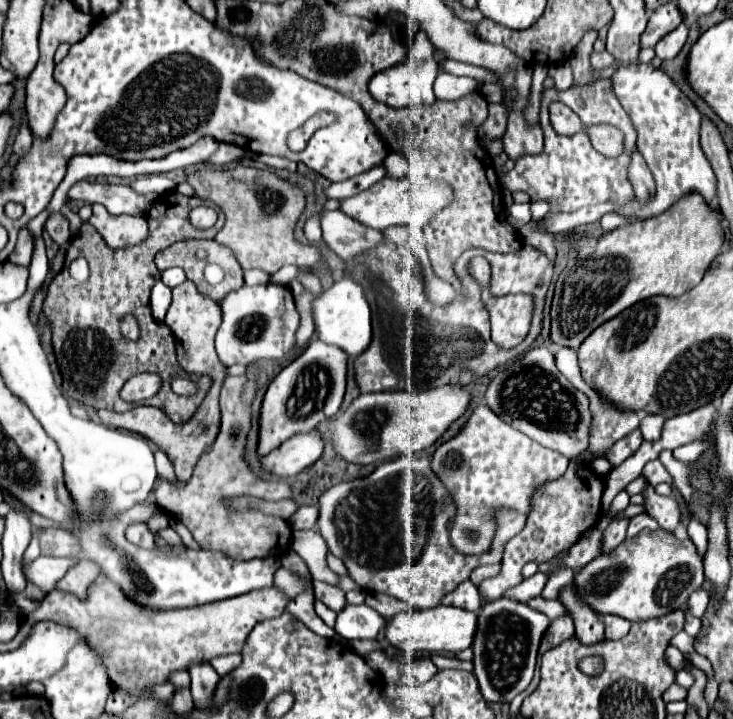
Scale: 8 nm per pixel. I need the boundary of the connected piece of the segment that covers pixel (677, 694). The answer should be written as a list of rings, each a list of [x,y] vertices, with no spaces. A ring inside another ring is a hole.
[[[672,683],[666,693],[664,693],[664,701],[670,703],[672,701],[682,701],[686,697],[686,689],[684,687],[678,687],[678,683]]]

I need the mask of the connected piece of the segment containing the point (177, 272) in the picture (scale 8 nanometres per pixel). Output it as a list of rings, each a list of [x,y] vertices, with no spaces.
[[[172,267],[172,269],[162,271],[162,283],[168,285],[168,287],[176,287],[176,285],[180,285],[184,281],[186,281],[186,275],[184,275],[184,271],[180,267]]]

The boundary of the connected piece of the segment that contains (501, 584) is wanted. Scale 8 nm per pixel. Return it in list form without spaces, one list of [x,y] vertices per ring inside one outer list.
[[[492,577],[492,579],[486,579],[482,585],[480,585],[480,595],[486,599],[486,601],[496,601],[504,595],[504,591],[516,587],[520,583],[520,577]]]

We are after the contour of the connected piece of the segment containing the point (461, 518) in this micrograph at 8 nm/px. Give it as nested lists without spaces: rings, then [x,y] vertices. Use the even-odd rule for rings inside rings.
[[[478,405],[458,435],[436,449],[432,469],[458,503],[458,515],[450,531],[452,545],[462,553],[484,553],[490,549],[496,531],[492,521],[494,509],[510,507],[526,515],[530,511],[534,487],[546,479],[560,477],[568,469],[568,459],[516,431],[498,419],[486,405]],[[470,533],[476,535],[470,537]]]

